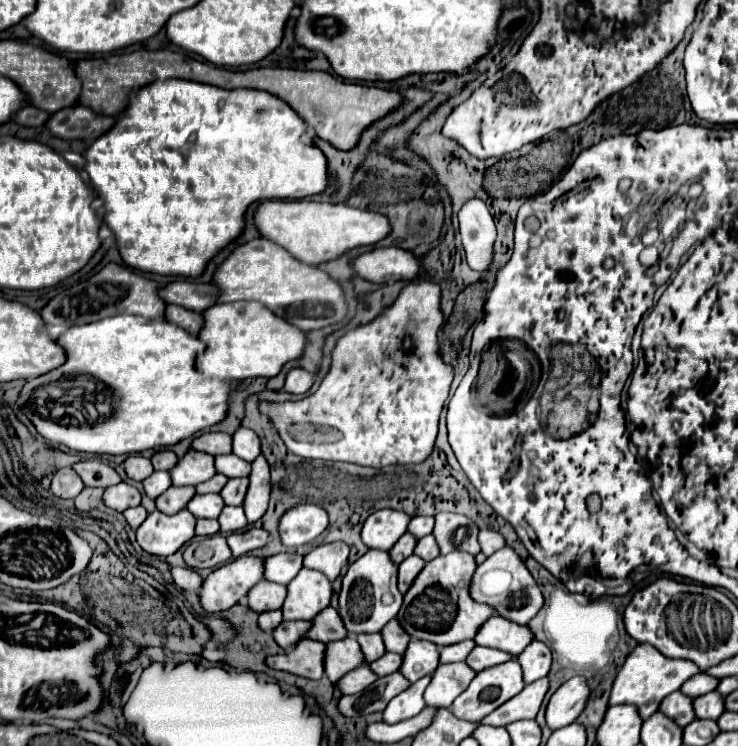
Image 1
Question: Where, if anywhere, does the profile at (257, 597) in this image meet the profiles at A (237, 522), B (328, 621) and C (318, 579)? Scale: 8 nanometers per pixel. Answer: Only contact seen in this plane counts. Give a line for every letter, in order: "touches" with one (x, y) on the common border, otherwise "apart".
A: apart
B: apart
C: touches (284, 598)

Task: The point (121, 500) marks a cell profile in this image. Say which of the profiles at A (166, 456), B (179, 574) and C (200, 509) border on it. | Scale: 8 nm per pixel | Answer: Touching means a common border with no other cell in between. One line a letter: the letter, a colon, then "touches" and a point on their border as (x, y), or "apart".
A: apart
B: apart
C: apart

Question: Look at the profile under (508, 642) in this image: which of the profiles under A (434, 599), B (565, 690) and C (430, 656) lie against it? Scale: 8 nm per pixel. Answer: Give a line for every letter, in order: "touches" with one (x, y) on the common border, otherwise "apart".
A: touches (481, 625)
B: apart
C: apart

